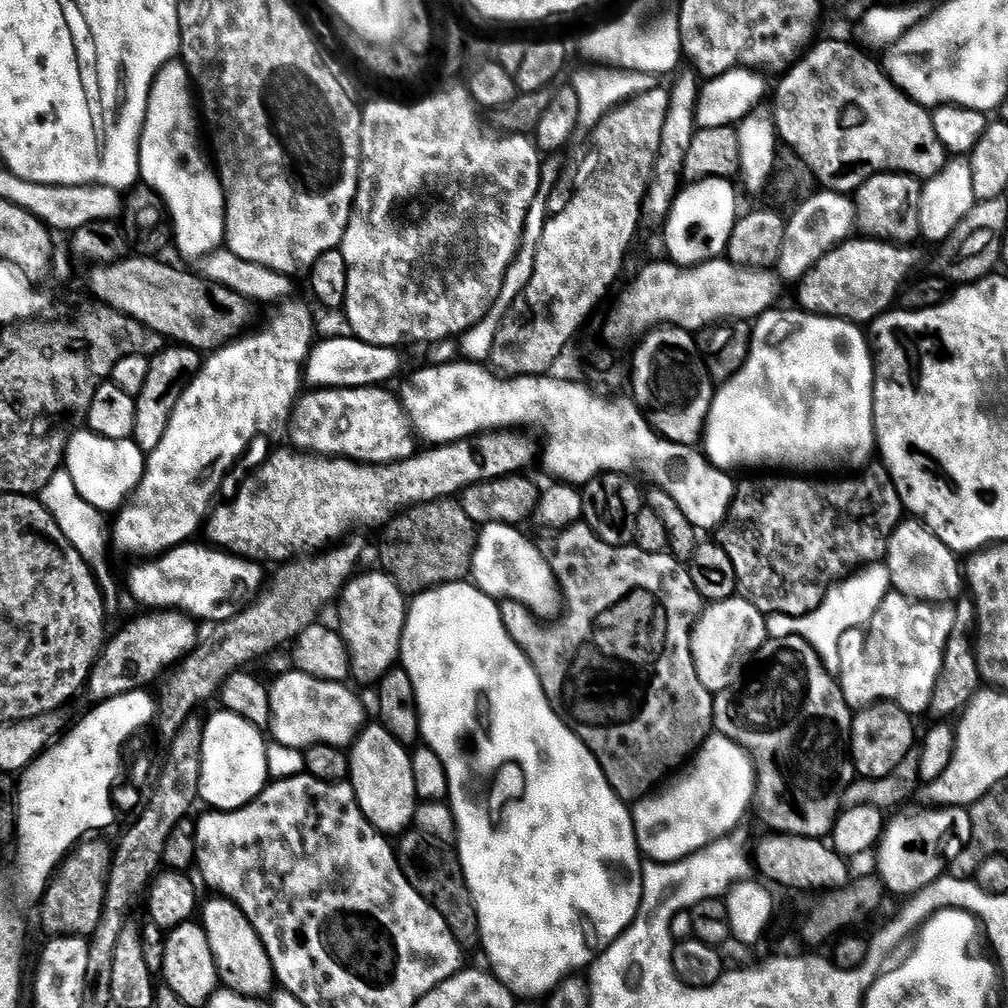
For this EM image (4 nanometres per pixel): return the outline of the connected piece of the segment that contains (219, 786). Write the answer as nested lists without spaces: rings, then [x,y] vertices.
[[[217,710],[212,717],[204,720],[198,796],[208,803],[209,809],[233,812],[258,798],[258,794],[268,787],[268,748],[264,745],[264,736],[261,729],[246,722],[246,718],[238,718],[238,714],[233,712]]]

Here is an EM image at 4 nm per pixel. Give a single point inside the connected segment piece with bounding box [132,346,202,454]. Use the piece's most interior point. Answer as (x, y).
(170, 370)

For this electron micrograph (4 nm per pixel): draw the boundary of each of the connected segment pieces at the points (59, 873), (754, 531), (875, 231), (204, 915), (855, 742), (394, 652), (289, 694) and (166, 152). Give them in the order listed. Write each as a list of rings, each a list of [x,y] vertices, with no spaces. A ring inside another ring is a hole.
[[[88,838],[76,845],[56,869],[49,885],[39,897],[40,924],[45,937],[97,935],[100,918],[104,913],[104,895],[108,889],[108,870],[112,866],[113,849],[107,848],[100,838]]]
[[[879,471],[853,475],[853,480],[801,478],[796,474],[781,475],[781,480],[741,479],[730,515],[718,532],[718,544],[733,563],[738,595],[765,614],[805,616],[823,602],[832,585],[869,564],[883,561],[888,540],[902,523],[906,509],[892,485],[892,477],[887,471]]]
[[[881,172],[878,176],[870,176],[868,180],[854,193],[856,206],[856,223],[859,231],[865,237],[882,240],[901,246],[911,245],[921,239],[920,223],[918,222],[918,206],[920,205],[920,190],[922,184],[914,176],[904,176],[900,172]]]
[[[212,899],[216,900],[208,900],[205,904],[203,901],[198,912],[198,920],[204,926],[204,933],[214,956],[216,968],[220,971],[221,985],[227,991],[237,992],[243,996],[271,997],[277,987],[276,975],[266,954],[266,948],[262,946],[254,926],[232,900]]]
[[[881,702],[869,705],[867,708],[857,711],[853,715],[852,724],[848,735],[849,761],[857,777],[866,780],[877,780],[887,776],[892,769],[899,767],[911,755],[911,748],[915,747],[913,719],[907,712],[902,711],[896,704]]]
[[[382,571],[368,572],[358,574],[349,581],[347,587],[341,592],[336,610],[338,610],[337,629],[340,637],[343,638],[344,644],[348,650],[349,671],[365,672],[366,679],[375,679],[377,675],[384,675],[392,670],[395,663],[399,661],[401,635],[404,632],[405,618],[407,616],[408,600],[406,594],[401,591],[397,583],[390,576]]]
[[[291,670],[268,689],[270,702],[270,736],[284,748],[303,750],[312,744],[325,744],[347,749],[366,726],[364,704],[351,692],[347,683],[338,680],[319,680],[299,670]]]
[[[173,62],[164,64],[162,70],[154,78],[152,89],[148,95],[148,109],[144,118],[144,129],[140,135],[140,180],[147,187],[150,187],[160,195],[160,199],[164,201],[167,219],[170,221],[170,232],[174,237],[174,248],[181,252],[188,260],[203,261],[205,256],[210,256],[215,252],[221,251],[222,245],[225,243],[224,238],[224,188],[220,184],[220,177],[214,171],[213,165],[210,163],[209,153],[200,145],[200,132],[202,136],[202,124],[198,119],[198,108],[194,103],[194,85],[192,77],[188,75],[188,68],[183,62]]]

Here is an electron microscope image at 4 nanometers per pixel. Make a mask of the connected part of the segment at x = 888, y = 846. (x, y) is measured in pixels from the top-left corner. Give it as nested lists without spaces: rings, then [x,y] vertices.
[[[929,807],[929,812],[916,812],[913,816],[896,816],[884,825],[884,833],[875,849],[876,868],[885,889],[896,896],[911,898],[924,887],[945,875],[944,843],[953,840],[959,846],[967,845],[972,839],[972,823],[967,807]]]

